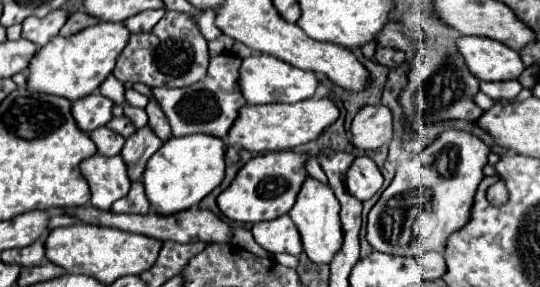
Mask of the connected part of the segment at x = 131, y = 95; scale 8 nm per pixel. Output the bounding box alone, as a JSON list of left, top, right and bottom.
[125,88,149,108]

